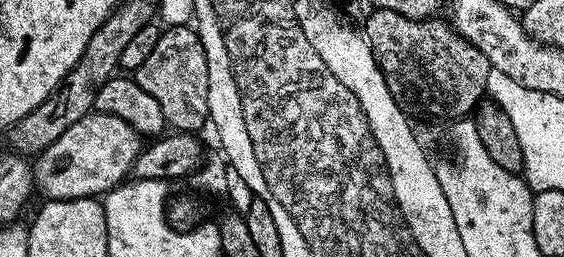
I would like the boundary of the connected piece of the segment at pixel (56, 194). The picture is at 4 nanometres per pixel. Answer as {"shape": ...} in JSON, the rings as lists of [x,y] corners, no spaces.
{"shape":[[[93,110],[81,122],[73,122],[53,146],[49,146],[44,152],[39,153],[33,164],[33,184],[36,189],[44,192],[47,200],[72,200],[73,198],[102,197],[113,188],[119,187],[131,176],[131,167],[137,158],[137,154],[145,147],[139,132],[129,126],[129,122],[121,122],[108,112]]]}

